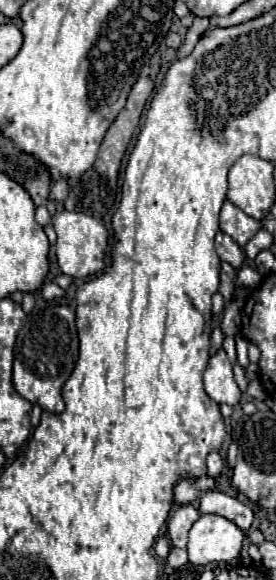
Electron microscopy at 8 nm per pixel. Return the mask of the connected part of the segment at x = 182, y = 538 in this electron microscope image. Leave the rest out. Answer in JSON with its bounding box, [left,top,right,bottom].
[167,505,199,549]

